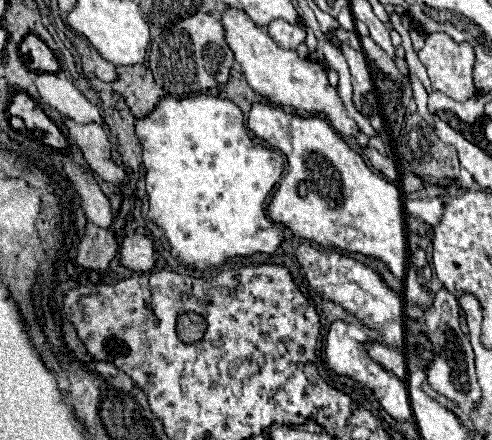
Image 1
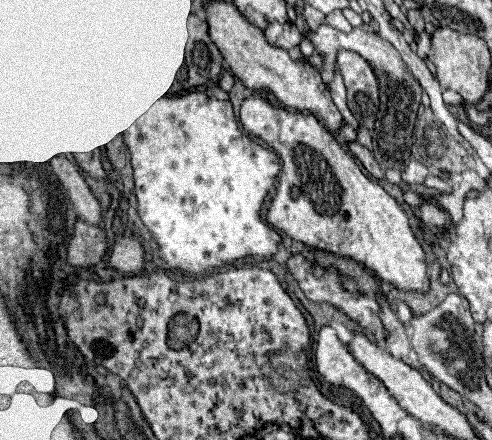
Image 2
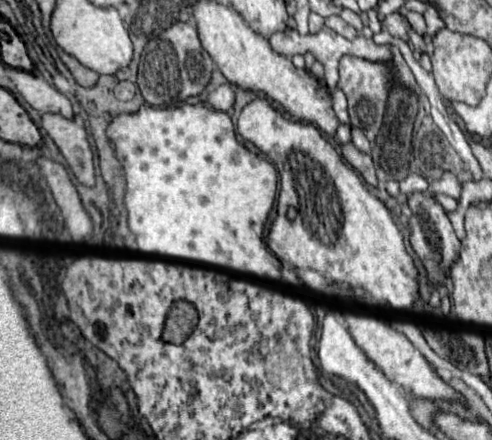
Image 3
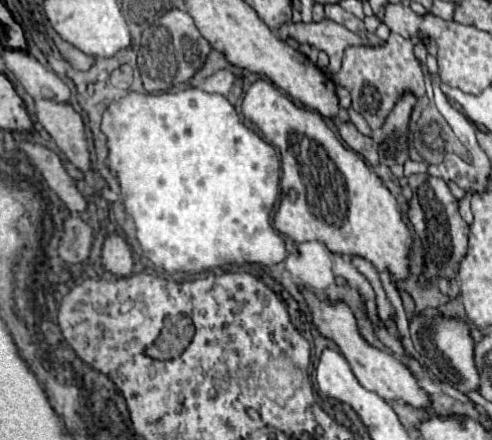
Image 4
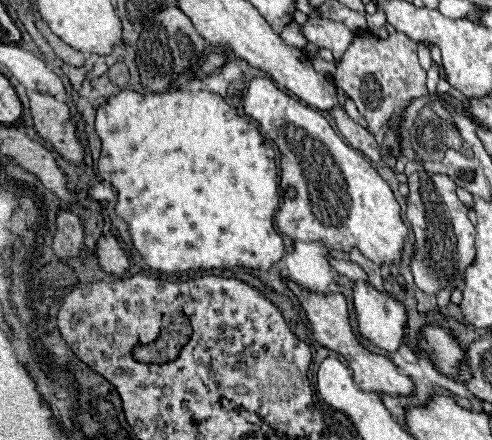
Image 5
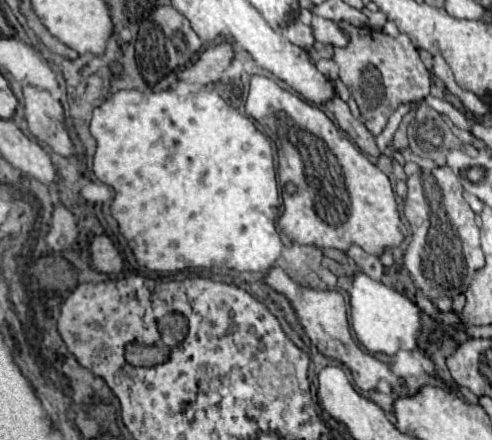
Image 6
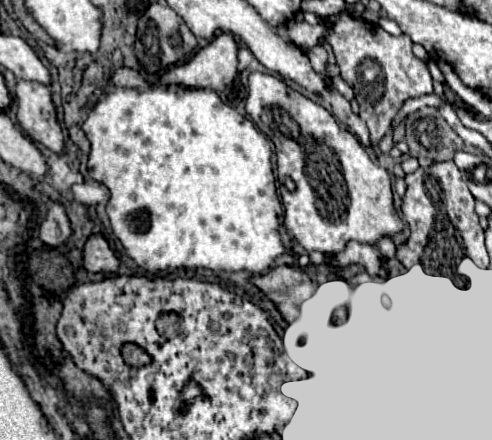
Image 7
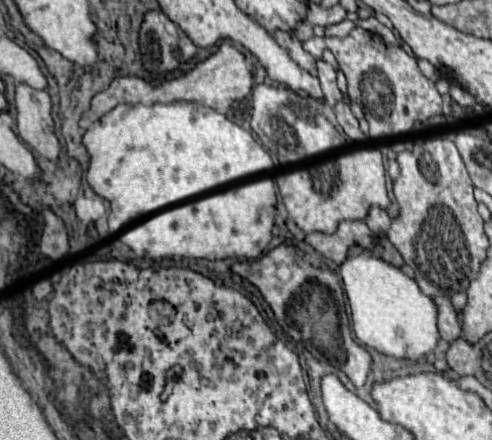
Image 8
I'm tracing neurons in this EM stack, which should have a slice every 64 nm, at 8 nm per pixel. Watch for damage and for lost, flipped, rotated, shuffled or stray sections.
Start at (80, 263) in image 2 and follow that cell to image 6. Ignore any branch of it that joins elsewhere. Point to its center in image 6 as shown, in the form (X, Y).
(62, 237)

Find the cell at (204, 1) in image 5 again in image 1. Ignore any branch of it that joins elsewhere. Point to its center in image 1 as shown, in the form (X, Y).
(285, 80)

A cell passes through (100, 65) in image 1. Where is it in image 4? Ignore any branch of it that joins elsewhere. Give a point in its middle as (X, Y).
(81, 61)

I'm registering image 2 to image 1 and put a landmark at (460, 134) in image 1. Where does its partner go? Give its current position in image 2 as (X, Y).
(472, 131)

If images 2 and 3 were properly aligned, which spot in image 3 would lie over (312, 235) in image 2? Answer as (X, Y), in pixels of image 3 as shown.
(308, 259)

